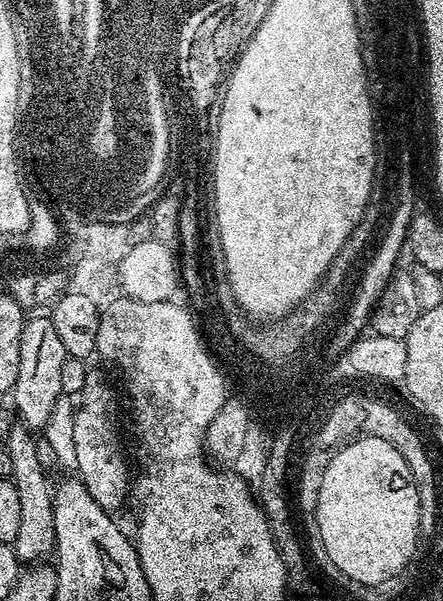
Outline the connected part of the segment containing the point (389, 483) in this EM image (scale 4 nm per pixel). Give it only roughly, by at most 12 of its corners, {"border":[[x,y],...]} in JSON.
{"border":[[350,440],[321,532],[352,576],[404,572],[417,484],[399,450]]}

